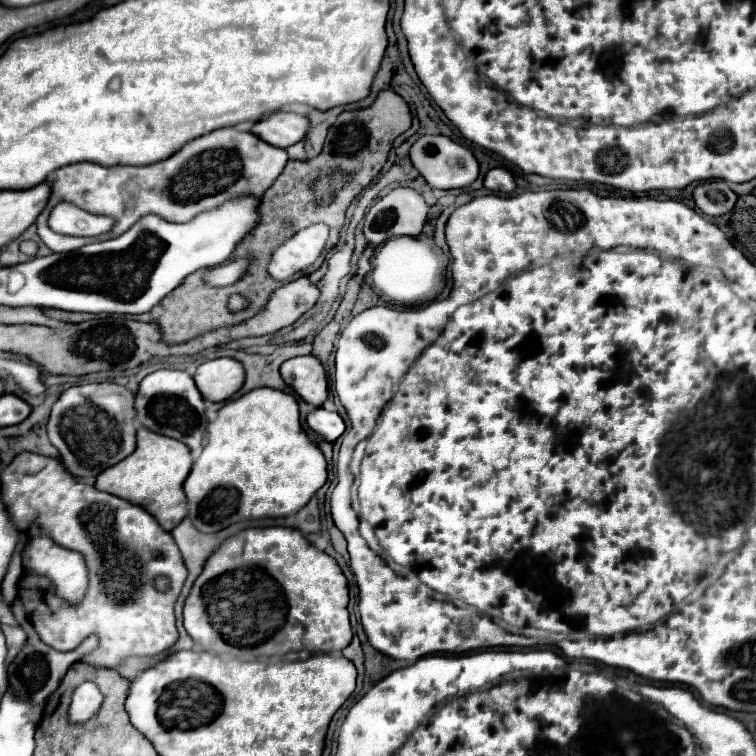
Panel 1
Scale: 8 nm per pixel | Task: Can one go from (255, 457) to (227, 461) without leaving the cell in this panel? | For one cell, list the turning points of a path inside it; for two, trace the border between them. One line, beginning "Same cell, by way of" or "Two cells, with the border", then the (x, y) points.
Same cell, by way of (229, 456)

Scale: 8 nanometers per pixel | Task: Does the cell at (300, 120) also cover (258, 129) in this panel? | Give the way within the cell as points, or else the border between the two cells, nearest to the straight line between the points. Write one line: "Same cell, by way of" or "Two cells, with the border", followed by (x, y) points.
Same cell, by way of (279, 126)

